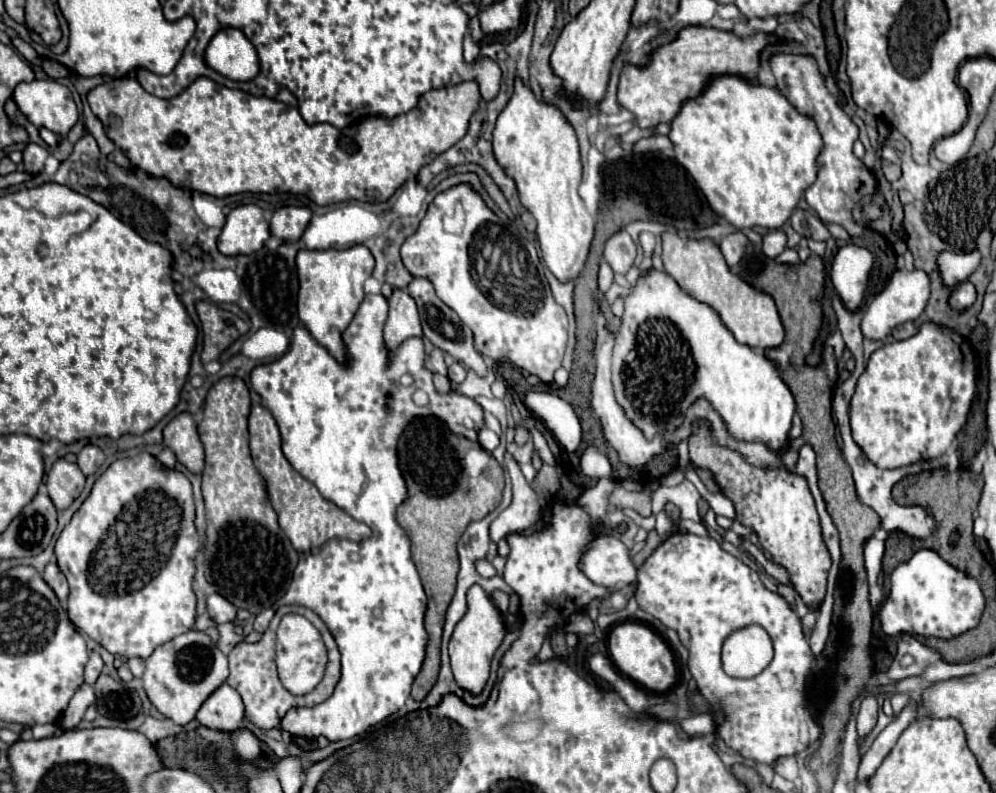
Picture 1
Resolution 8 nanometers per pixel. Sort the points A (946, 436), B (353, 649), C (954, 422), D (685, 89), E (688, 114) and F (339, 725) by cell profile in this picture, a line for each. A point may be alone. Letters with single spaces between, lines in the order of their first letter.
A C
B F
D
E

